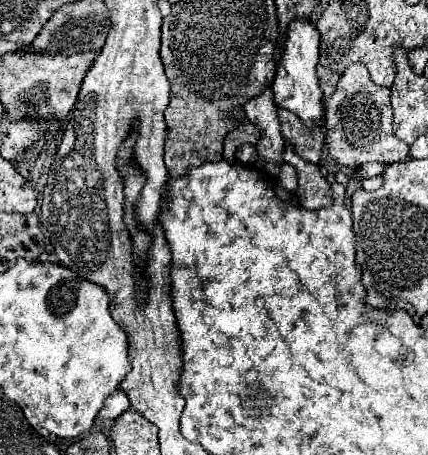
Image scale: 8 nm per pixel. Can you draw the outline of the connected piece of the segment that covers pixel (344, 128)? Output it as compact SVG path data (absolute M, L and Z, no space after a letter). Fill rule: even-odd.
M362 63L346 67L334 95L326 101L326 143L330 159L352 169L364 163L394 163L412 159L410 147L392 131L390 87L374 83Z

